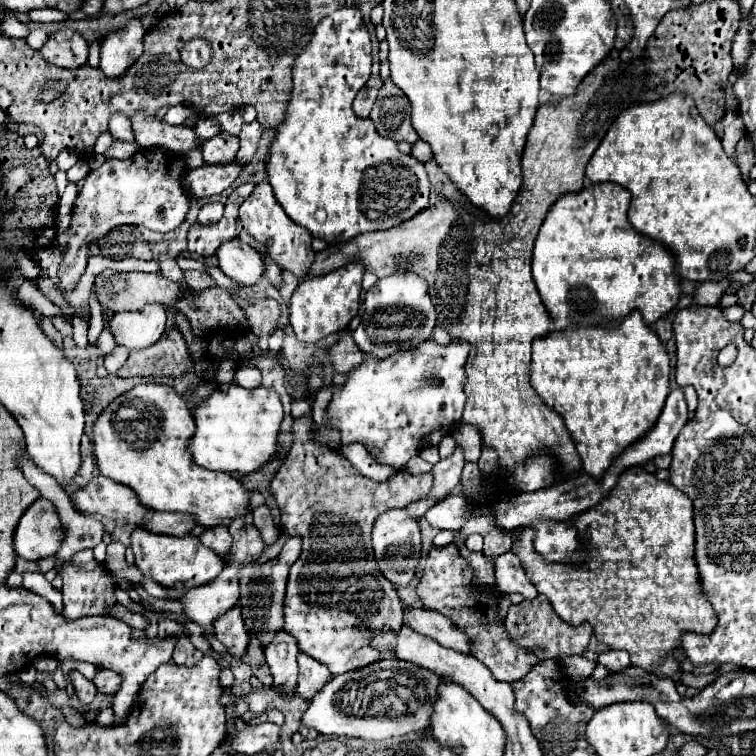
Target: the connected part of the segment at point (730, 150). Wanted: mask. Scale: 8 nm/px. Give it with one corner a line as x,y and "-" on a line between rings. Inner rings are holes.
728,111
721,122
724,125
724,137
721,139
722,145
724,145
724,153
730,159
736,159
736,143
746,133
744,123
742,123
740,115
736,115
732,111

